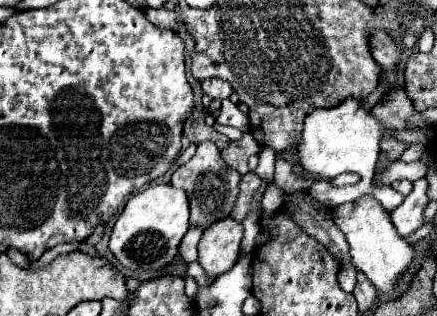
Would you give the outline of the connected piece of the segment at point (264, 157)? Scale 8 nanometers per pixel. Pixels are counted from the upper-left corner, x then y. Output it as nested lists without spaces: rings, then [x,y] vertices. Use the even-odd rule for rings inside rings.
[[[263,148],[259,152],[259,164],[253,170],[261,180],[269,180],[273,182],[273,172],[275,172],[275,152],[271,152],[269,148]]]

